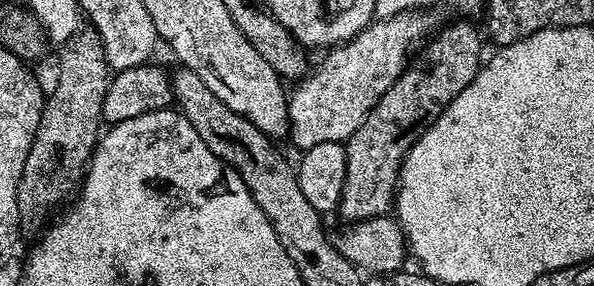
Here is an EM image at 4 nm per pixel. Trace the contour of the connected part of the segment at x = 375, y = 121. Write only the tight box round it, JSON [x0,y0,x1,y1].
[338,18,482,221]

